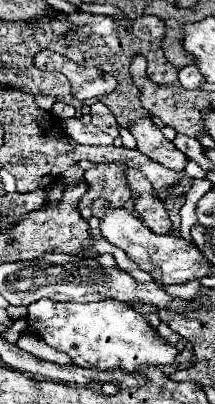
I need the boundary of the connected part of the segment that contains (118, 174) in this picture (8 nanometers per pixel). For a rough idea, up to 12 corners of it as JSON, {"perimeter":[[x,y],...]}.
{"perimeter":[[124,166],[86,170],[90,190],[80,198],[80,216],[92,218],[92,200],[126,206],[132,198]]}

